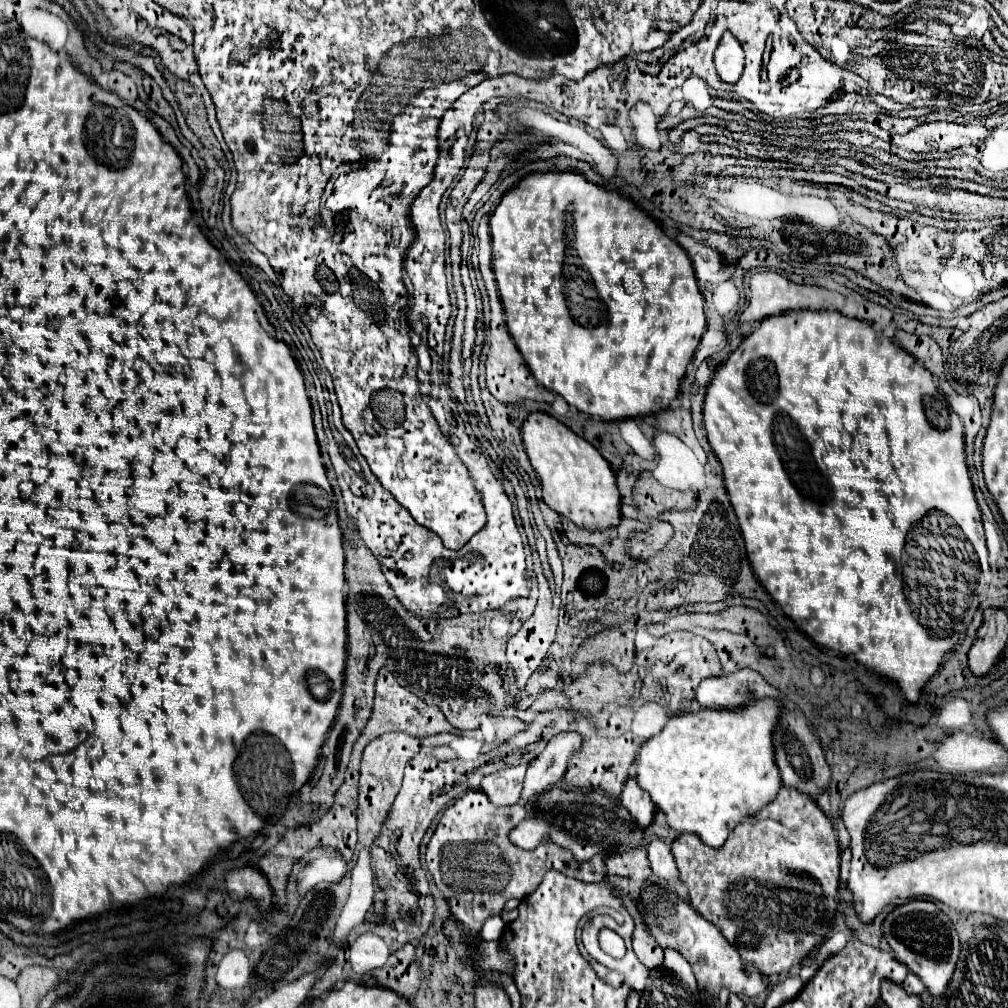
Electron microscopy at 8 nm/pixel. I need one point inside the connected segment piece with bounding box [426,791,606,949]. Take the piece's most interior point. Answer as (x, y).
(473, 862)

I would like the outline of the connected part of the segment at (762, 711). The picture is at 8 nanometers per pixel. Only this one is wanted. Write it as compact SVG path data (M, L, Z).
M750 701L736 711L700 709L668 719L662 731L640 745L636 755L636 781L650 793L656 811L666 815L668 827L680 833L694 833L708 847L722 847L728 833L750 813L768 805L782 787L780 771L774 763L772 731L778 723L780 707L776 701Z

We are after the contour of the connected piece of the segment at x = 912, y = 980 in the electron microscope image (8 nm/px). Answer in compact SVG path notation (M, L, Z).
M912 973L906 977L906 981L902 983L902 987L904 987L904 991L906 991L908 995L920 995L920 993L924 993L924 989L926 989L924 983L922 983L916 975L912 975Z

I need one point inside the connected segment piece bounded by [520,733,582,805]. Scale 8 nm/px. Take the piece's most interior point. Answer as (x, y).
(549, 767)

